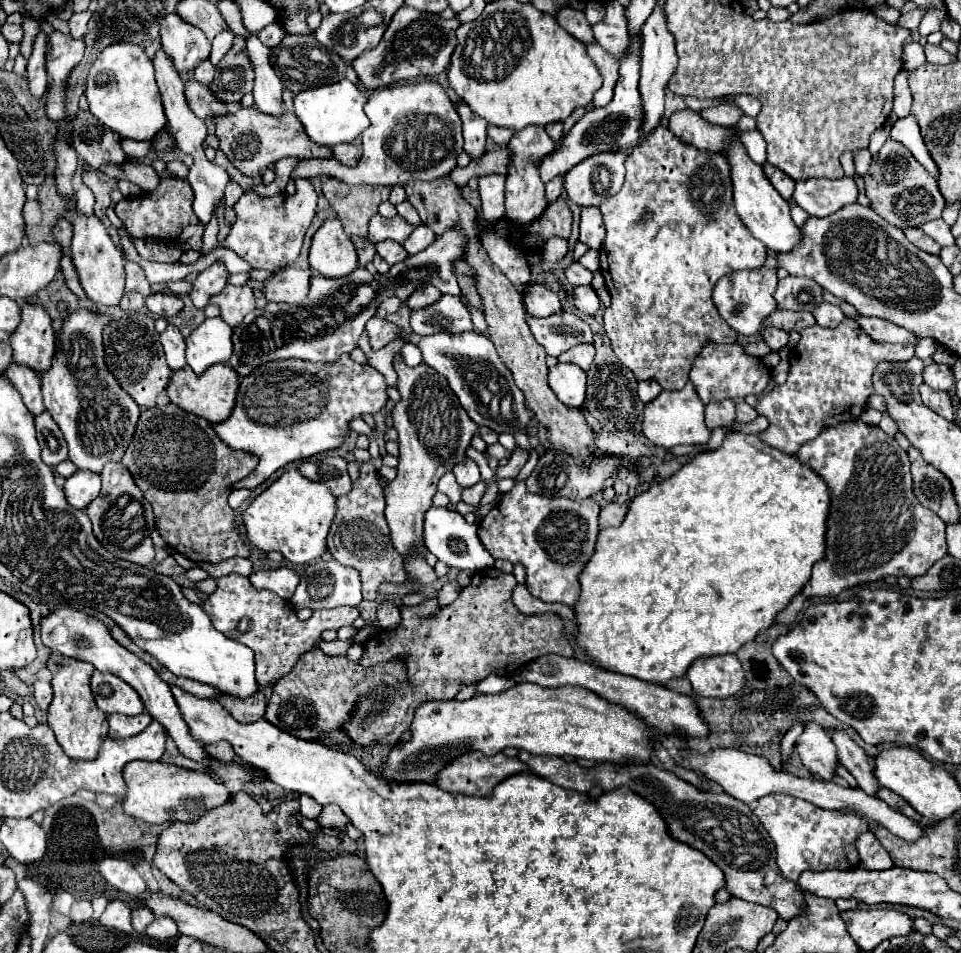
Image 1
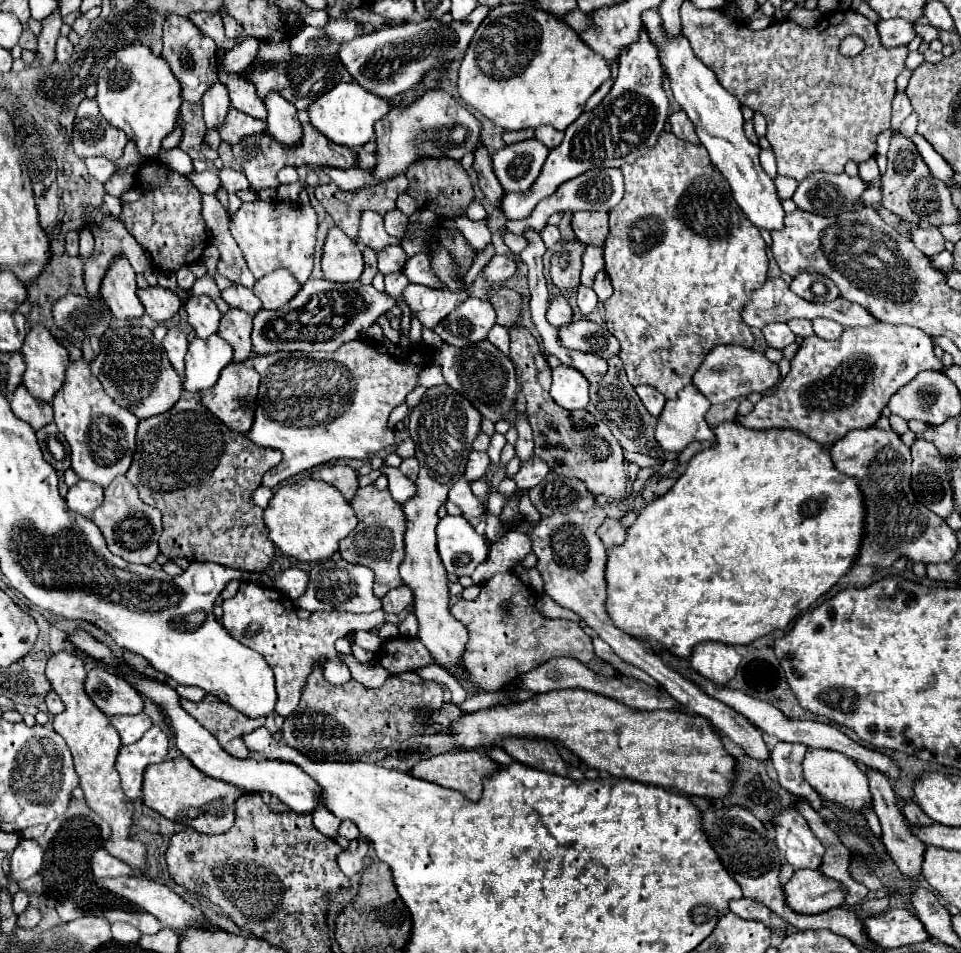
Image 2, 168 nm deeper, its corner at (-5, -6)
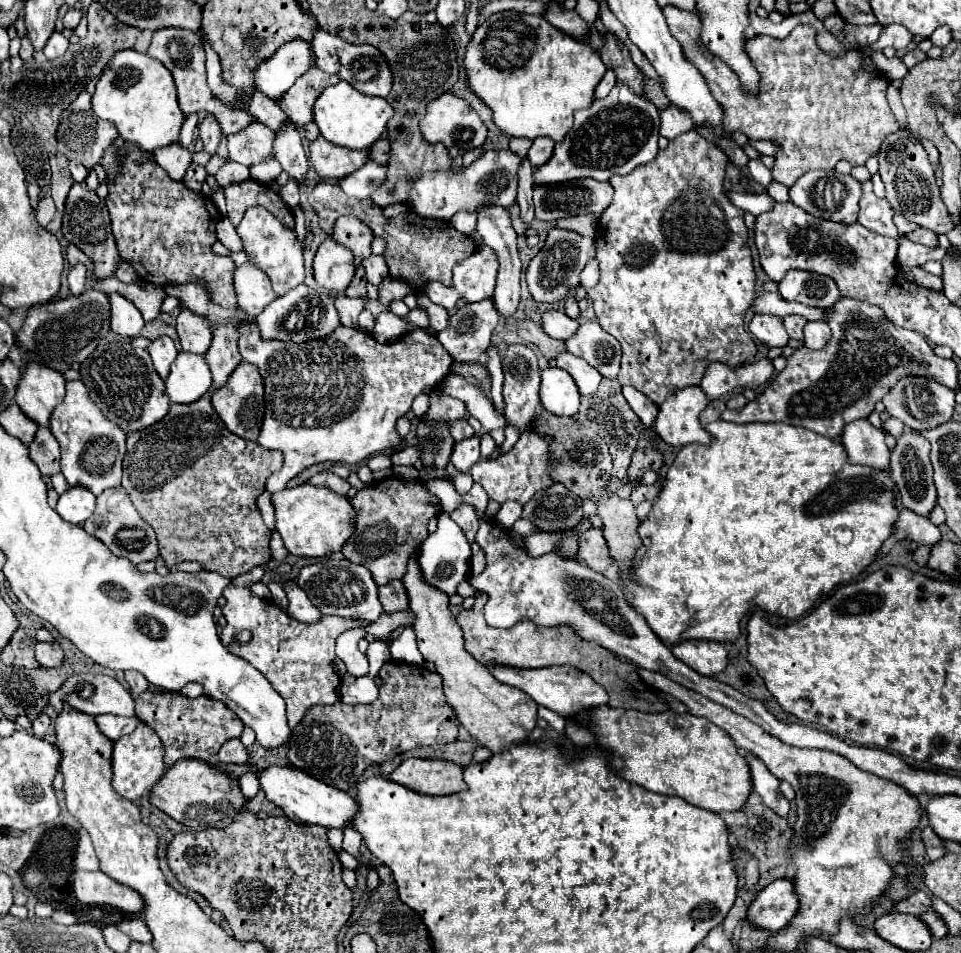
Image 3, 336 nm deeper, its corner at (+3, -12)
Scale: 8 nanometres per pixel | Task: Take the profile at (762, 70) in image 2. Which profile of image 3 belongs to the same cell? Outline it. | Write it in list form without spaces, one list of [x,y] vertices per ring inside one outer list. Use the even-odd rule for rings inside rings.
[[[664,7],[662,9],[670,33],[678,39],[682,45],[682,51],[686,53],[688,61],[702,73],[702,77],[708,83],[710,93],[714,99],[722,105],[724,119],[722,127],[724,133],[732,135],[734,131],[742,131],[748,139],[774,139],[780,143],[780,153],[776,153],[776,165],[772,169],[774,181],[780,181],[784,185],[794,185],[798,177],[802,177],[806,171],[812,169],[834,169],[834,165],[840,159],[846,159],[852,165],[864,165],[868,157],[876,155],[884,137],[898,131],[900,125],[894,119],[888,101],[886,101],[886,87],[888,79],[880,73],[872,71],[866,73],[860,69],[862,55],[858,51],[848,51],[842,57],[830,57],[816,45],[816,31],[810,25],[798,25],[786,39],[774,39],[768,35],[758,35],[746,43],[746,53],[750,55],[752,63],[762,75],[762,85],[756,97],[746,97],[740,89],[738,75],[732,73],[732,69],[718,57],[714,57],[700,41],[700,21],[698,15],[692,11],[684,11],[678,7]]]

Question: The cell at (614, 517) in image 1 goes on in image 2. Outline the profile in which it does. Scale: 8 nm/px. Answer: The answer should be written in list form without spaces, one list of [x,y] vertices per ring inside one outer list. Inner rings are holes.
[[[606,519],[600,527],[598,527],[598,537],[602,539],[602,543],[606,545],[606,549],[614,547],[614,545],[622,545],[626,539],[626,531],[628,527],[618,521],[618,519]]]

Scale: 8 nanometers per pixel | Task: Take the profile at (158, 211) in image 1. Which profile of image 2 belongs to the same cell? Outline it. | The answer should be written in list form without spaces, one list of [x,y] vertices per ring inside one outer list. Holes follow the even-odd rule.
[[[146,159],[138,169],[136,179],[144,181],[140,185],[148,187],[150,191],[140,201],[122,203],[120,221],[124,223],[128,233],[144,247],[152,263],[166,273],[174,273],[182,265],[192,265],[194,261],[201,259],[208,241],[204,219],[200,215],[200,191],[184,175],[166,169],[166,165],[158,159]]]

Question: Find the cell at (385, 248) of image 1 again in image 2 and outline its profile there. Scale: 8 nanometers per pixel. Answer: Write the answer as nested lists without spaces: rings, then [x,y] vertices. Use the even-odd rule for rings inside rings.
[[[390,245],[382,251],[378,251],[378,271],[382,275],[402,271],[404,263],[406,263],[406,253],[400,245]]]

